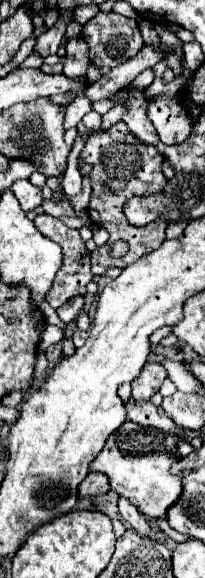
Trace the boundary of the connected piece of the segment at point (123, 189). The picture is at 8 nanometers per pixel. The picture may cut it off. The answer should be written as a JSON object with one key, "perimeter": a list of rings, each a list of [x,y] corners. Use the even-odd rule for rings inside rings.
{"perimeter":[[[120,121],[116,125],[112,125],[108,131],[102,133],[94,133],[90,135],[90,139],[86,141],[84,149],[82,149],[82,159],[92,165],[92,197],[90,197],[90,209],[88,215],[92,217],[92,221],[96,225],[102,225],[108,233],[110,239],[104,247],[96,249],[90,253],[92,257],[92,273],[94,275],[104,275],[108,267],[128,267],[130,263],[134,263],[136,259],[152,253],[154,249],[158,249],[162,245],[164,231],[166,231],[166,223],[164,221],[154,221],[146,227],[132,227],[124,213],[122,213],[122,205],[126,203],[126,199],[130,199],[132,195],[138,193],[154,193],[154,191],[162,191],[166,187],[166,177],[162,173],[162,161],[164,157],[152,147],[152,145],[144,145],[140,143],[130,131],[128,127]],[[118,239],[124,239],[130,245],[128,255],[124,255],[122,259],[110,259],[108,251],[110,245]]]}

